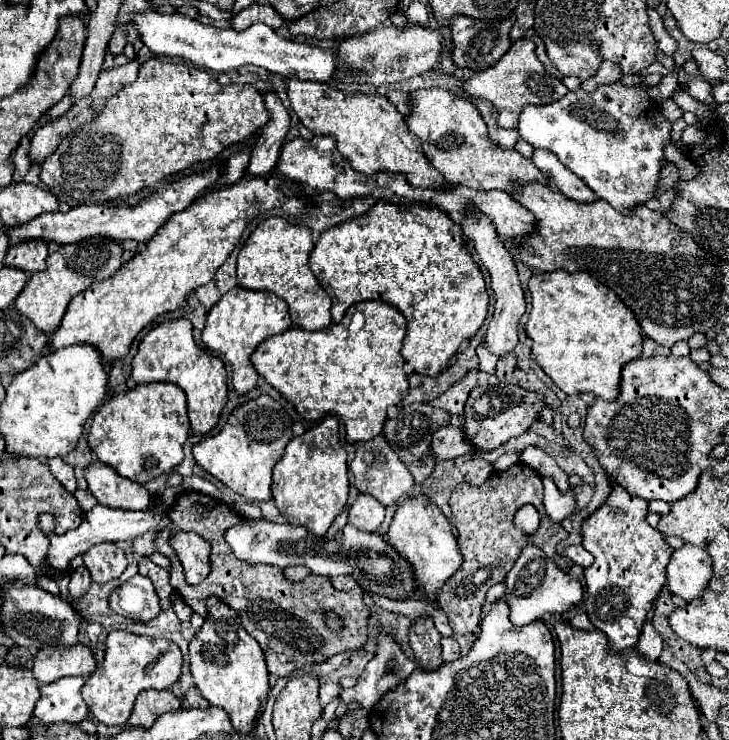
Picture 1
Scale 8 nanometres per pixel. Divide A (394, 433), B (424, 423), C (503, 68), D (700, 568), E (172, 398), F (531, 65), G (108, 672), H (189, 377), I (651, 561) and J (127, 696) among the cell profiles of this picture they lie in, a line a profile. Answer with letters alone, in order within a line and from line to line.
A B
C F
D
E
G J
H
I

